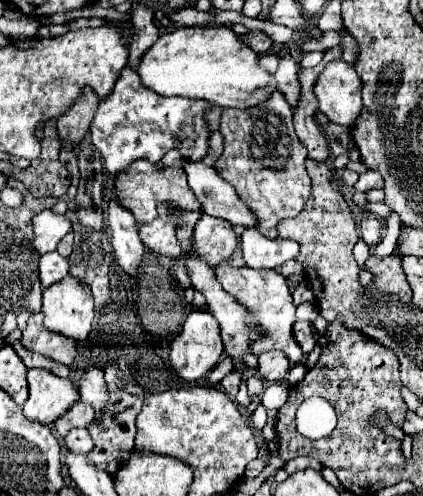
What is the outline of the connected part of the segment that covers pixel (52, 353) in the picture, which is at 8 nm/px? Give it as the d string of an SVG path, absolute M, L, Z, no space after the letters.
M37 313L27 321L27 327L21 337L21 345L37 351L61 365L71 365L77 357L77 341L75 339L63 339L63 335L55 335L53 331L47 331L43 327L43 317Z

